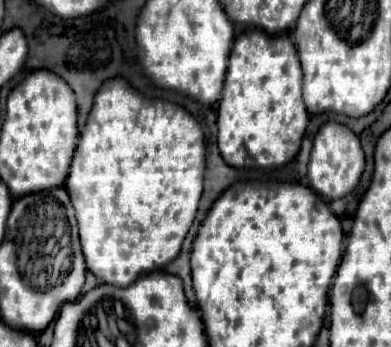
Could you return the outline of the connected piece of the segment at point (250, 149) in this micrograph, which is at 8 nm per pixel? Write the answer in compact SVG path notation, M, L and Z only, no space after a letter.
M253 30L241 34L229 56L223 98L217 114L217 144L233 168L277 168L291 162L309 122L303 104L303 72L295 44L287 34L267 36Z

